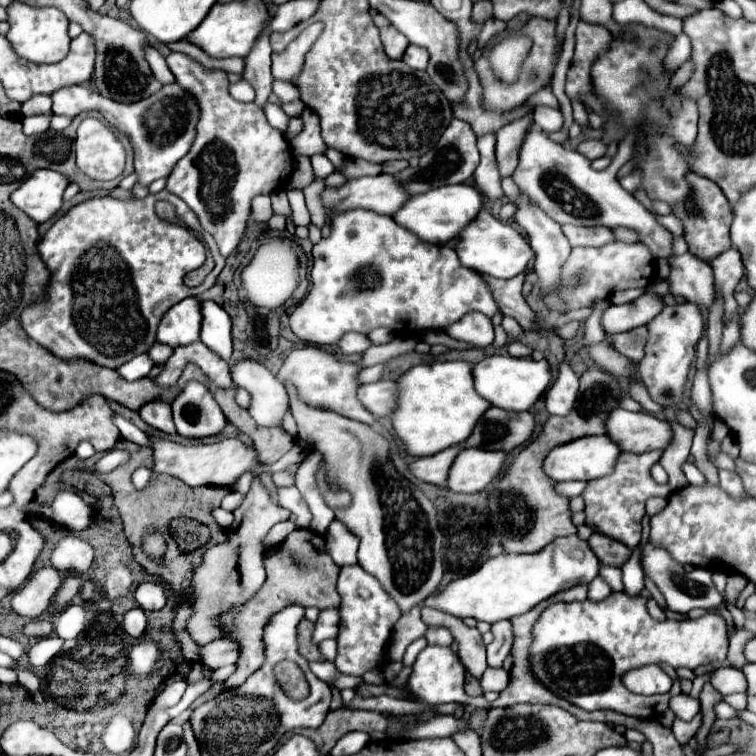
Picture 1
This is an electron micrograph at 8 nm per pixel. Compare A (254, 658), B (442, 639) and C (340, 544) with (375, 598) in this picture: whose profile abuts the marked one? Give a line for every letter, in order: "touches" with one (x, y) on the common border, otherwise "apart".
A: touches (336, 588)
B: apart
C: touches (349, 565)

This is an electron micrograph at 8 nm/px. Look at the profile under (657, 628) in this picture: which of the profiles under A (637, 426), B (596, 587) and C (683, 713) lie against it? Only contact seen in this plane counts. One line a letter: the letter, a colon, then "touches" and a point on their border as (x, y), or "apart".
A: apart
B: touches (601, 599)
C: touches (670, 698)

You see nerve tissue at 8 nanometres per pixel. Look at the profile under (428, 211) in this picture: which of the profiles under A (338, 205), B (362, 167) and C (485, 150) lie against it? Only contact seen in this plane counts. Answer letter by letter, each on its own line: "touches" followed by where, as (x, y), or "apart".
A: touches (402, 206)
B: apart
C: touches (478, 189)

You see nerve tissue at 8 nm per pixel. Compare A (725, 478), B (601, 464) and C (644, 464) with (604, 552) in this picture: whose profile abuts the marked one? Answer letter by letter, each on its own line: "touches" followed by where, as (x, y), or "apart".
A: apart
B: apart
C: touches (614, 539)

